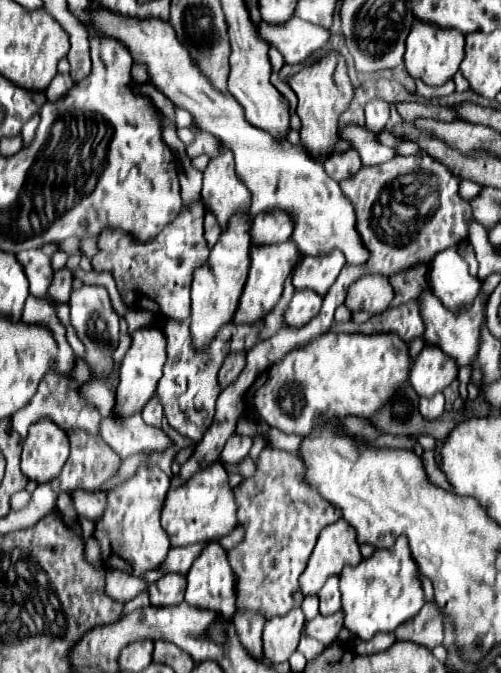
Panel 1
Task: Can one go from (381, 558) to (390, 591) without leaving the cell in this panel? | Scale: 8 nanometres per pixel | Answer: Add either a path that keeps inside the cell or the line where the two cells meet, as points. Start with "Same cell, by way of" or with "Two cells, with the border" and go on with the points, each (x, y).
Same cell, by way of (393, 591)

